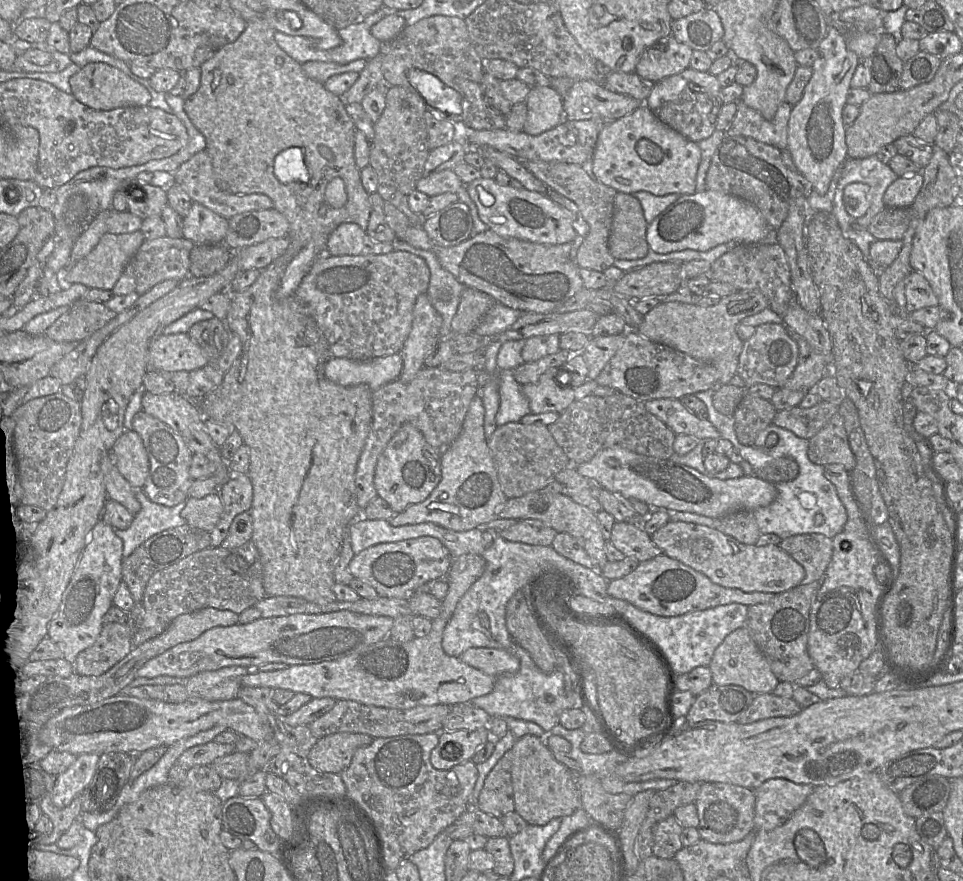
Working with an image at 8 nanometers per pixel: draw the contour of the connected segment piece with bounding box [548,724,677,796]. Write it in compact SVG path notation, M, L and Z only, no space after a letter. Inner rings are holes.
M557 724L548 734L566 739L571 744L571 751L566 755L579 764L581 774L597 775L603 788L609 793L625 793L634 796L648 789L661 791L677 783L677 780L674 779L653 779L643 782L625 782L621 780L615 775L615 767L627 760L626 755L614 748L603 754L584 753L580 748L586 736L582 728L568 730Z

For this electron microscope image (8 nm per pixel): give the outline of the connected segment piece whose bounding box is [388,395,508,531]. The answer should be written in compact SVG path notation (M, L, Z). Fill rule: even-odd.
M476 395L455 441L441 455L441 480L422 502L410 505L388 521L392 526L431 522L453 531L467 531L496 518L508 498L502 491L484 432L485 409Z

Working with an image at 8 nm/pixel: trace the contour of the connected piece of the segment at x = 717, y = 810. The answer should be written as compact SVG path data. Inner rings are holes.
M722 782L701 783L699 795L695 801L699 817L697 829L701 839L716 844L742 840L755 830L755 801L753 789Z

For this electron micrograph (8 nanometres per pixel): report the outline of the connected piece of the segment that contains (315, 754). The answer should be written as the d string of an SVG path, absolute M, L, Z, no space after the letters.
M341 732L318 739L308 754L310 765L320 771L340 774L351 763L355 751L373 742L368 734Z

